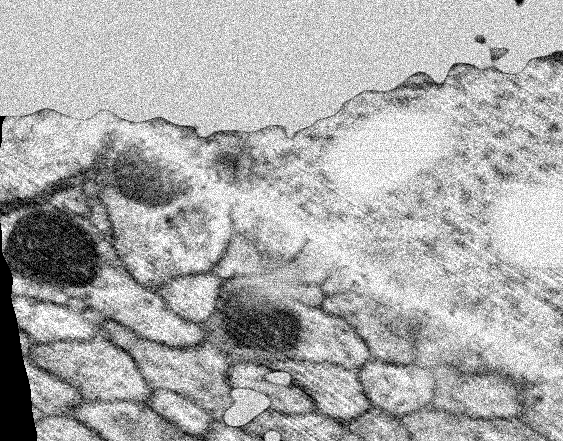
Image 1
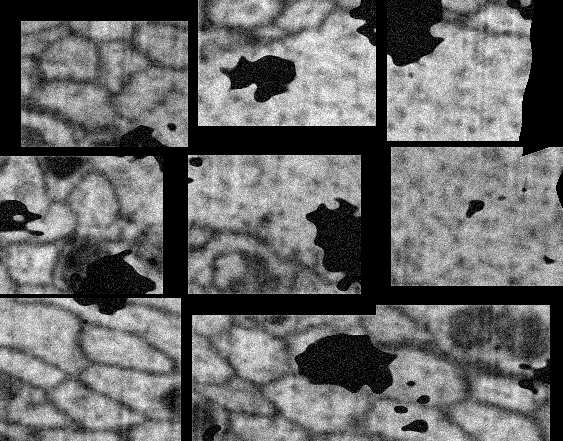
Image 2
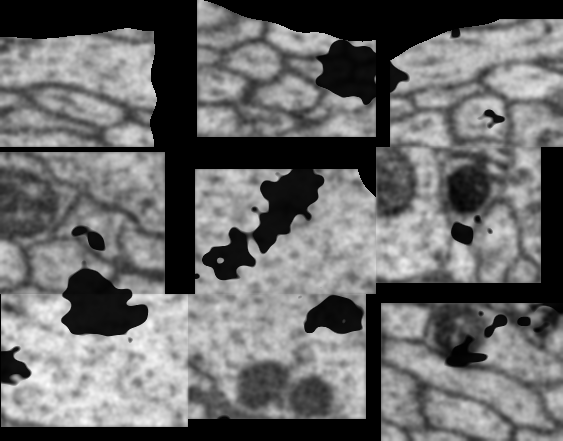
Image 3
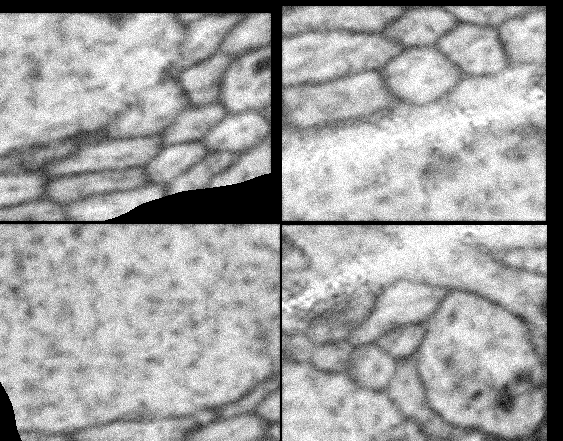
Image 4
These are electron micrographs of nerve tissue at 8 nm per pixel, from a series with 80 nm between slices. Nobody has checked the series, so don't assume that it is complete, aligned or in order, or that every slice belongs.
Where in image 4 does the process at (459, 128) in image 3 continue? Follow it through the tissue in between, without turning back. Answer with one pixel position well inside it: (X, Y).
(254, 79)

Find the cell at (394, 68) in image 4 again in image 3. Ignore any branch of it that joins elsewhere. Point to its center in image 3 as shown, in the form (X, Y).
(5, 266)

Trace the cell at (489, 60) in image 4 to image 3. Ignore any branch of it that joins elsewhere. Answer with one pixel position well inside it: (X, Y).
(524, 407)

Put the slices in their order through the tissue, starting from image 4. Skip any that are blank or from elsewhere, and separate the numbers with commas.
4, 1, 2, 3

